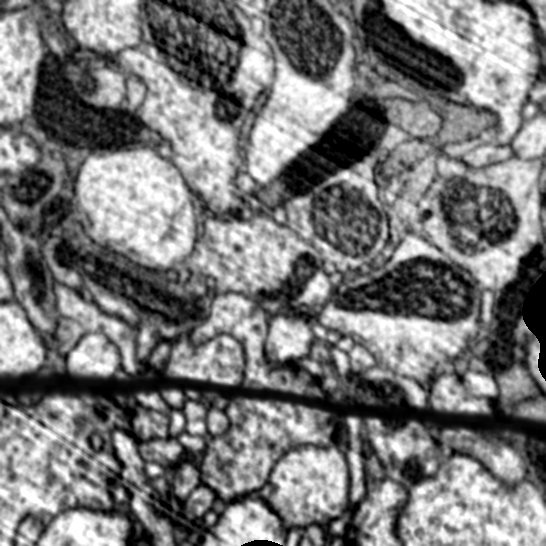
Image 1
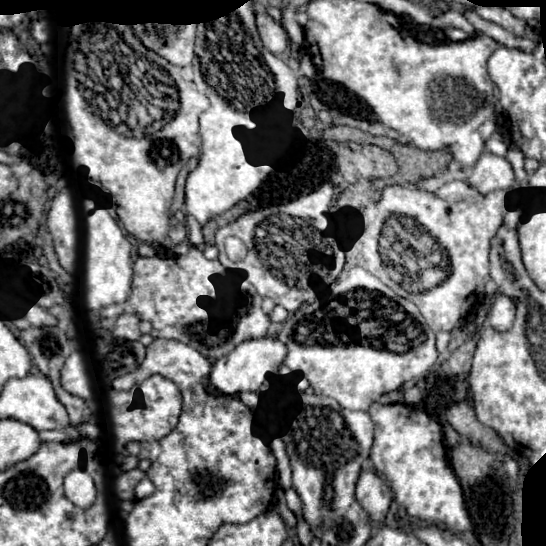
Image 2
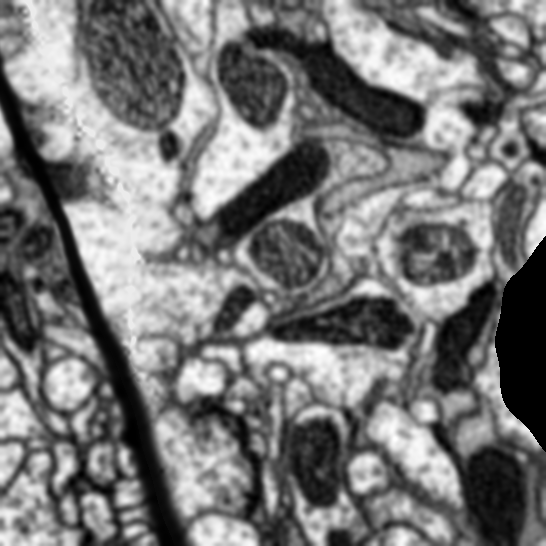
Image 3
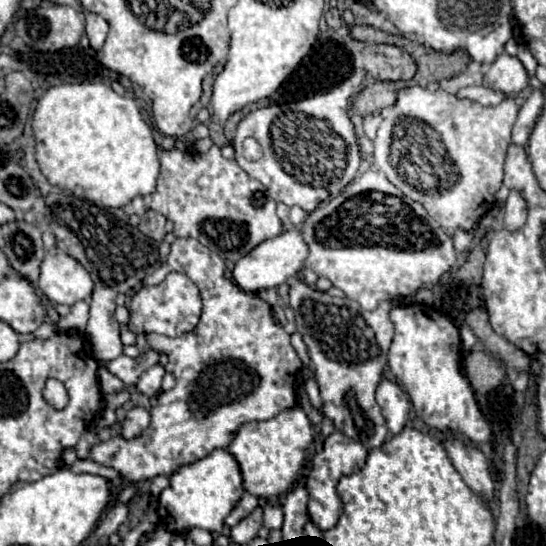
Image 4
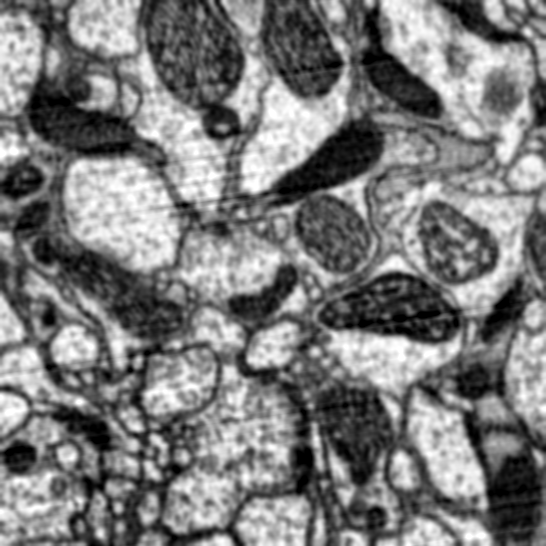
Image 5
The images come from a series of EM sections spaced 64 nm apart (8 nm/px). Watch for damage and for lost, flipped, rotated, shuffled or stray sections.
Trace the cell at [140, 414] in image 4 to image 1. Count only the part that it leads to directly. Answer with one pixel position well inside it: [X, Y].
[187, 478]

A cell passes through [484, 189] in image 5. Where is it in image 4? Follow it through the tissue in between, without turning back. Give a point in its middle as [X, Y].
[485, 97]

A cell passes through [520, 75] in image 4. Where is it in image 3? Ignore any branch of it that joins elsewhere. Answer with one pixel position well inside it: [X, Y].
[484, 183]

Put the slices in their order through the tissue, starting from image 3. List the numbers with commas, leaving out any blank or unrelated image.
3, 1, 5, 2, 4

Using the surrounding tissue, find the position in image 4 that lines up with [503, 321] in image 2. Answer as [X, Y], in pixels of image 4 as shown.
[514, 226]

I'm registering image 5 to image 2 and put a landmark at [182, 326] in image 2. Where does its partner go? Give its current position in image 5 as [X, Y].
[224, 297]

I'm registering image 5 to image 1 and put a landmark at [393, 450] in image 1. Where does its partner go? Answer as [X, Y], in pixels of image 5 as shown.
[357, 503]

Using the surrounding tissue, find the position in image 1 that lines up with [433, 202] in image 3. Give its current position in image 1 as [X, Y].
[482, 163]

